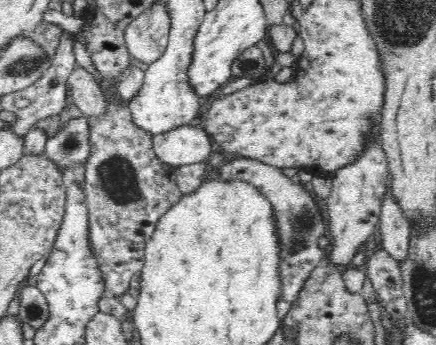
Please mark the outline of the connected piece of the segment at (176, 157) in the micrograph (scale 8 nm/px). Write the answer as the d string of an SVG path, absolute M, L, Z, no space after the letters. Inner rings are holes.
M188 124L152 136L151 149L161 163L176 168L207 161L211 154L211 139L203 127Z

